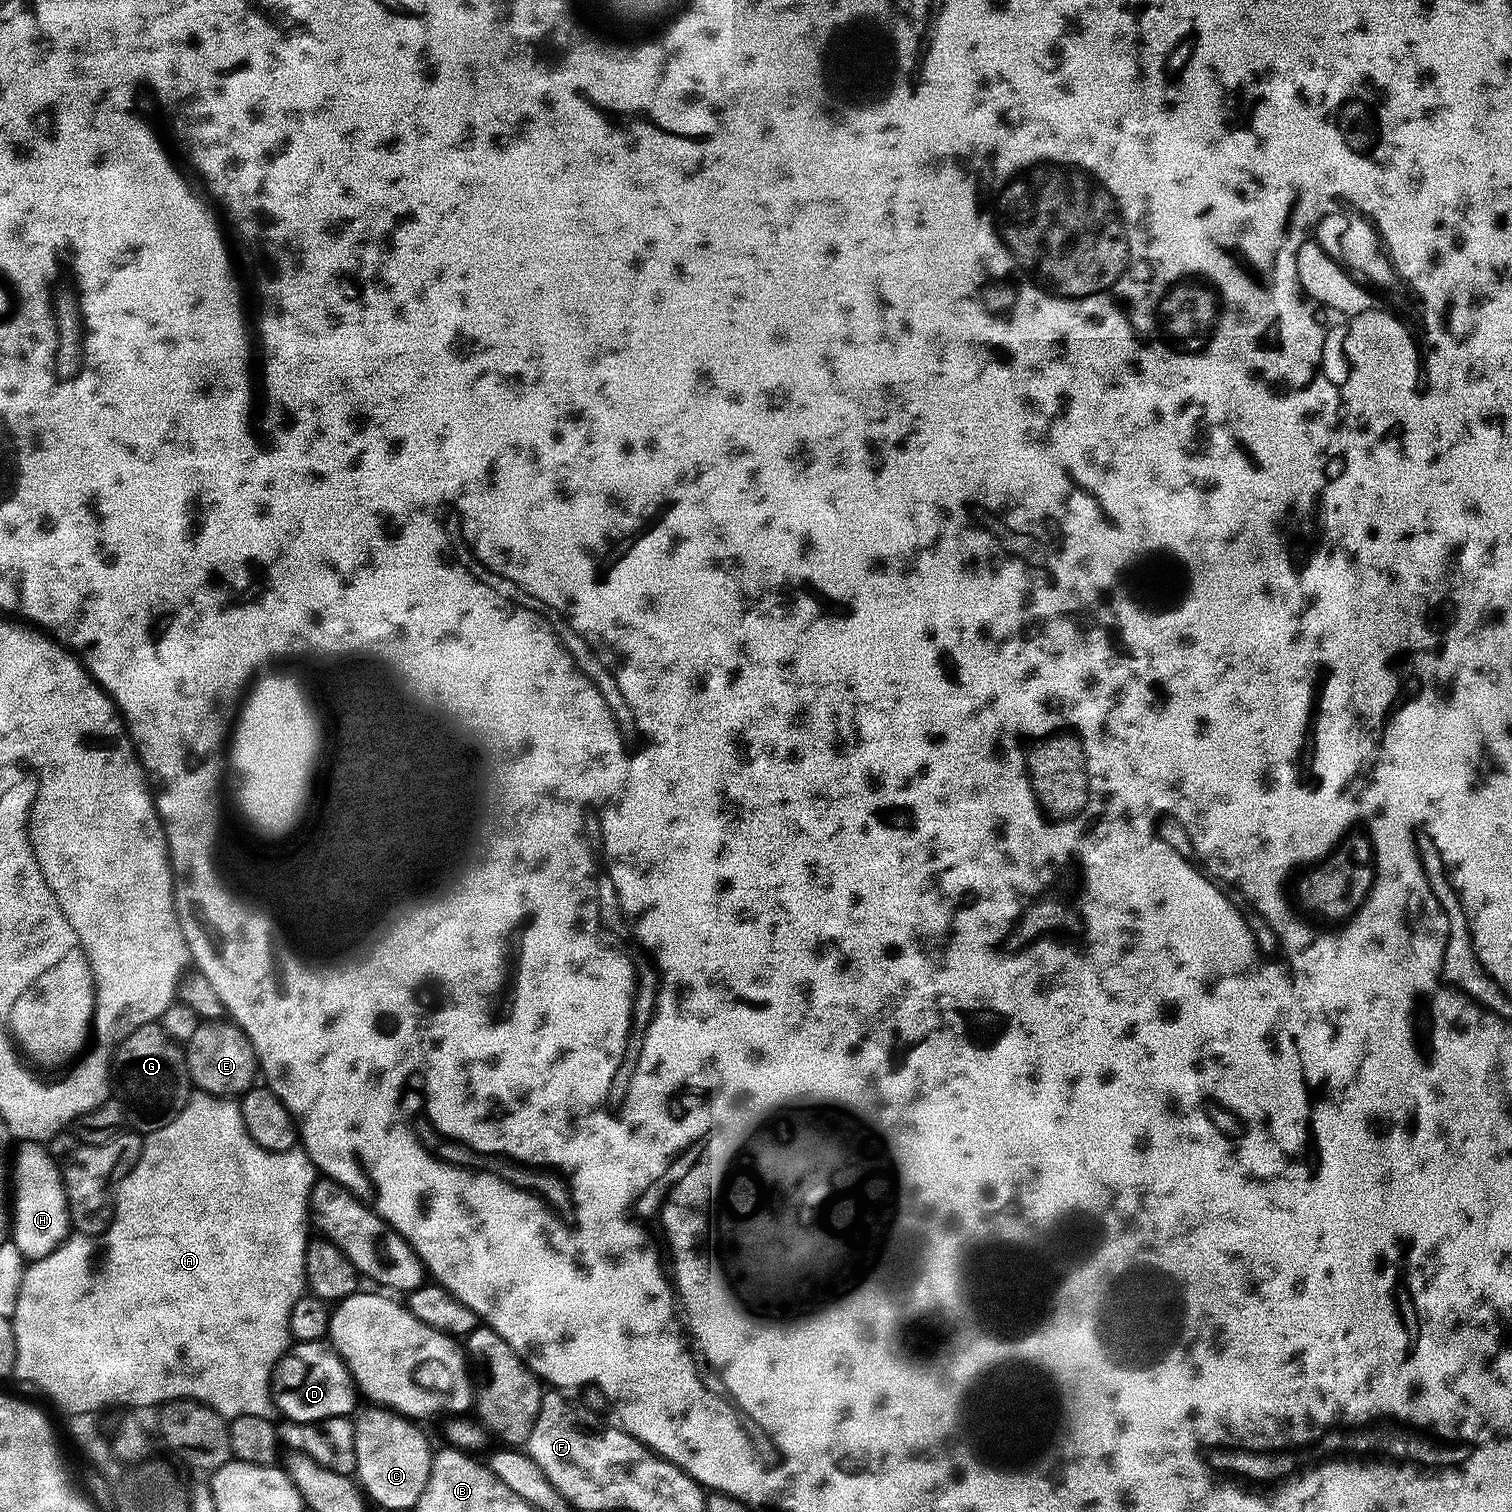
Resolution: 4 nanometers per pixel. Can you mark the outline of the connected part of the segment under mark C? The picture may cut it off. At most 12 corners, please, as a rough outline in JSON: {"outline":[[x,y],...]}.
{"outline":[[368,1406],[355,1475],[373,1505],[415,1509],[434,1455],[415,1419]]}

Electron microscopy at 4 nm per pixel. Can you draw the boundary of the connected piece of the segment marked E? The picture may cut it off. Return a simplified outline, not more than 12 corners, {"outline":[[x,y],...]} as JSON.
{"outline":[[205,1019],[186,1042],[201,1093],[239,1098],[258,1080],[250,1038]]}

